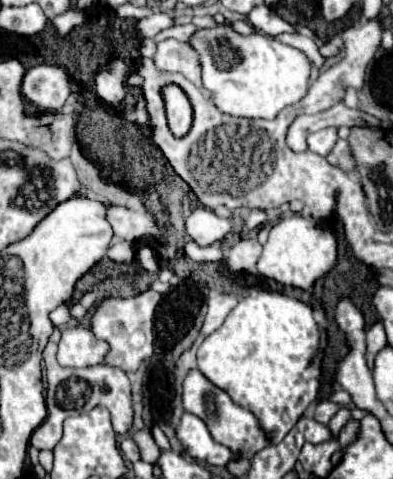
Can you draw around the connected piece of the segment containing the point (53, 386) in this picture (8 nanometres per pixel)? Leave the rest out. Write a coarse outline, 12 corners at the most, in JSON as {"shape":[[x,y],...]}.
{"shape":[[60,330],[44,354],[48,416],[30,444],[54,450],[70,404],[112,414],[114,430],[132,424],[130,380],[120,368],[64,368]]}

